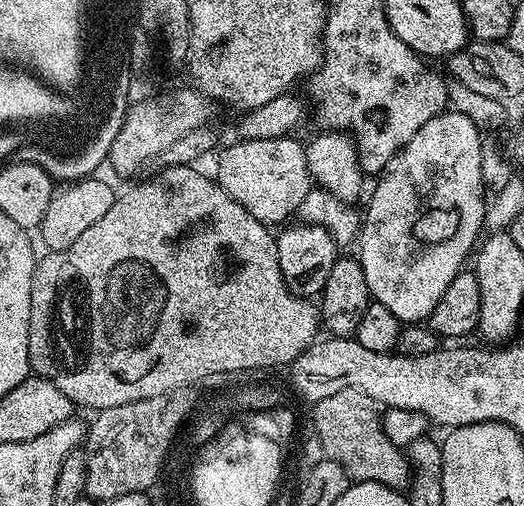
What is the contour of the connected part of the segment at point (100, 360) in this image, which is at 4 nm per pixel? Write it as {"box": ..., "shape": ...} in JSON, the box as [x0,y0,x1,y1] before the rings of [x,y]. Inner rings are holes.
{"box":[29,164,321,411],"shape":[[[190,164],[178,166],[174,170],[173,180],[178,185],[174,193],[167,193],[167,189],[159,188],[159,179],[147,179],[146,188],[142,188],[138,183],[132,184],[132,189],[128,193],[120,192],[115,198],[113,207],[109,207],[109,211],[105,211],[105,215],[101,215],[101,219],[97,219],[97,223],[93,223],[93,227],[89,227],[89,231],[81,234],[81,239],[77,239],[77,243],[73,243],[73,247],[59,251],[51,251],[46,255],[40,256],[35,266],[35,274],[33,275],[33,283],[31,284],[31,310],[29,311],[29,359],[31,360],[31,373],[36,377],[44,377],[53,382],[57,387],[61,387],[61,391],[65,391],[65,395],[69,395],[72,406],[79,407],[84,405],[90,411],[98,411],[100,409],[108,409],[109,407],[121,407],[125,403],[133,403],[141,399],[149,399],[150,397],[160,397],[166,393],[186,390],[186,385],[191,385],[194,381],[203,381],[206,377],[215,377],[221,373],[229,371],[249,371],[251,369],[259,369],[261,367],[273,367],[275,365],[289,365],[292,361],[300,356],[310,346],[314,344],[318,338],[317,331],[321,329],[320,310],[317,308],[314,300],[306,297],[298,297],[289,291],[289,287],[285,287],[285,279],[281,275],[281,267],[277,259],[277,247],[275,246],[276,234],[266,224],[259,222],[253,217],[235,199],[222,189],[215,179],[206,177],[203,173],[191,169]]]}

